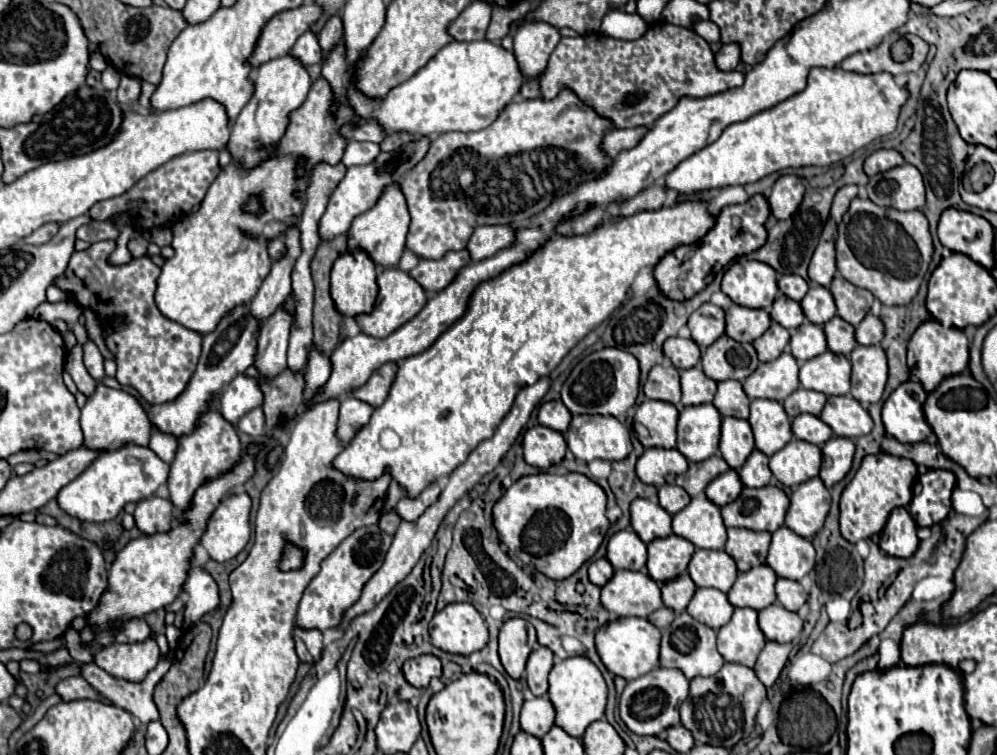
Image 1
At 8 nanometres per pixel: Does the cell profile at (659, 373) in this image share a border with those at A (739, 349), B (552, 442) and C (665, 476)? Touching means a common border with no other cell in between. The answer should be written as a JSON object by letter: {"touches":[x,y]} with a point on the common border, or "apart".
{"A":"apart","B":"apart","C":"apart"}

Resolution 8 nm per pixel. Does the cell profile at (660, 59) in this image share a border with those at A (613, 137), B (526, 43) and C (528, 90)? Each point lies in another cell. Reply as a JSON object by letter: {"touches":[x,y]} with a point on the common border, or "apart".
{"A":{"touches":[631,127]},"B":{"touches":[549,57]},"C":{"touches":[539,86]}}

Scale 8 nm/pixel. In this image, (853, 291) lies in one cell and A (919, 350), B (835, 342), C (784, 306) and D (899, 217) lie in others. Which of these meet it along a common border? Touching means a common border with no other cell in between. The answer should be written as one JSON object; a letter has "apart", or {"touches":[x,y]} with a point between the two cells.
{"A":"apart","B":{"touches":[845,320]},"C":"apart","D":{"touches":[856,285]}}

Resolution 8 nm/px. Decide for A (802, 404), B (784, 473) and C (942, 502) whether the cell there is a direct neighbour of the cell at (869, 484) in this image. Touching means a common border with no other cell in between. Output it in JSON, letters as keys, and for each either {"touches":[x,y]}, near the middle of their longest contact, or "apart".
{"A":"apart","B":"apart","C":{"touches":[916,478]}}

